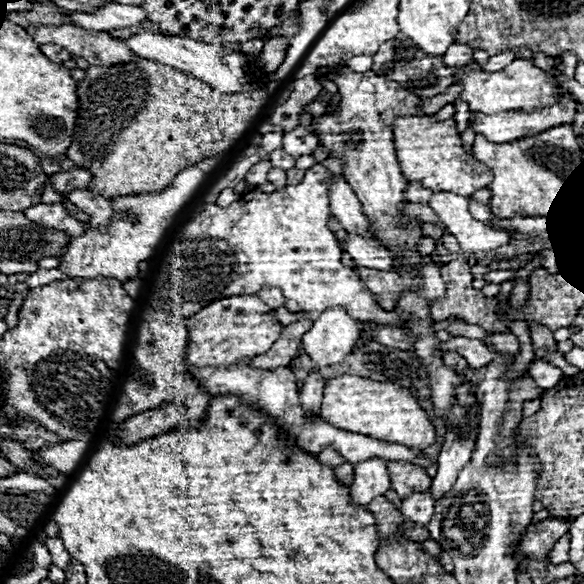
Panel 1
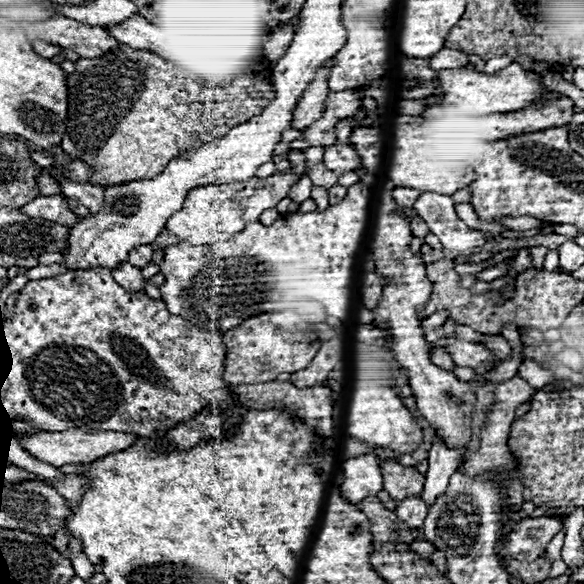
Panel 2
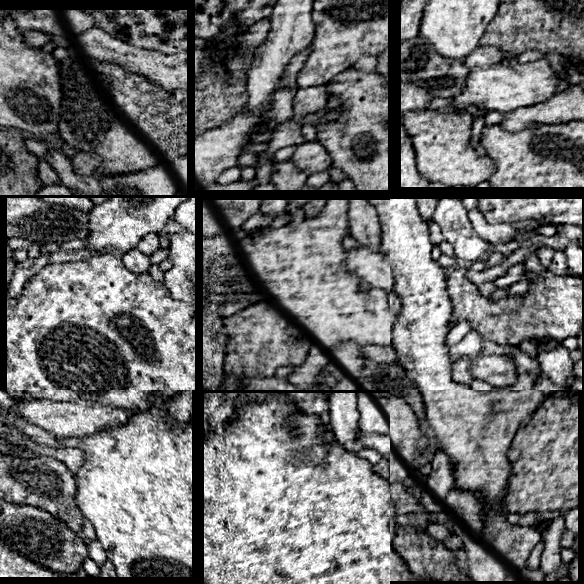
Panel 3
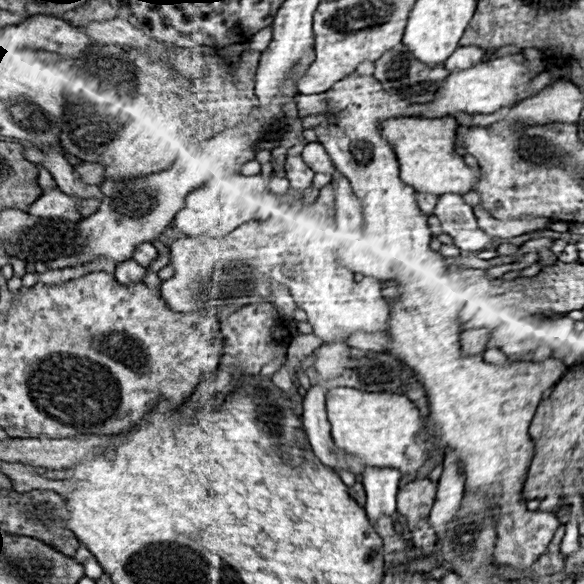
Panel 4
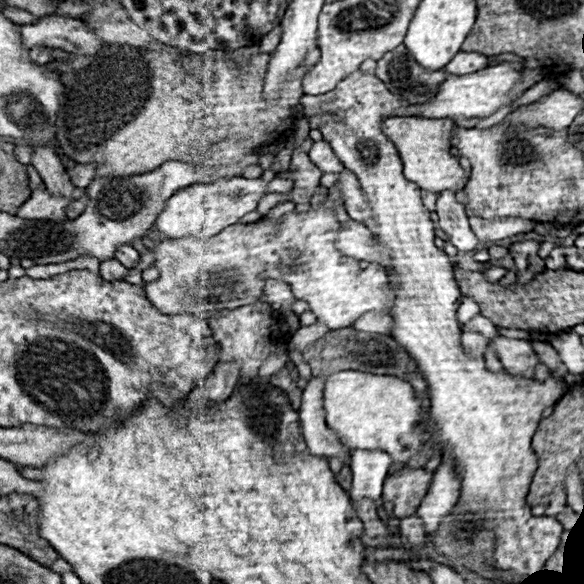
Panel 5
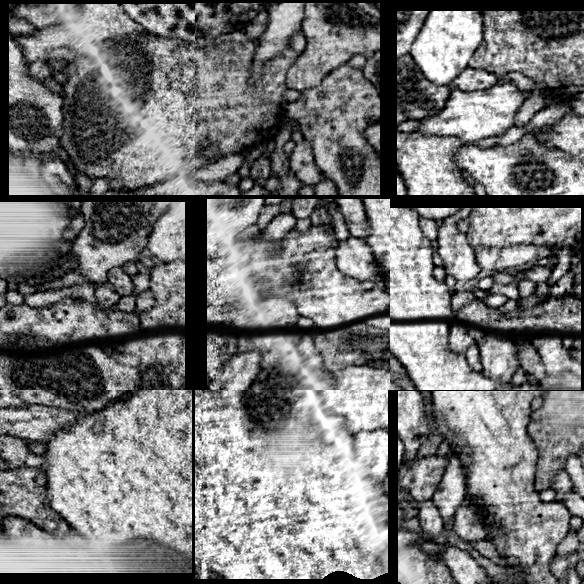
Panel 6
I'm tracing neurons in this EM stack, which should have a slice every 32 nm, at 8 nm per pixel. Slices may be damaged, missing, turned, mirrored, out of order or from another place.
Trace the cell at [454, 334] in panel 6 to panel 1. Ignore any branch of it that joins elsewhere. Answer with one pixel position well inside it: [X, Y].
[455, 360]

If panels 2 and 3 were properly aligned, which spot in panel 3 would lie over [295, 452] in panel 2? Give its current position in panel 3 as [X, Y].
[298, 450]

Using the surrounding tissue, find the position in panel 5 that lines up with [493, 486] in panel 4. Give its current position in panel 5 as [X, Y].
[494, 491]

